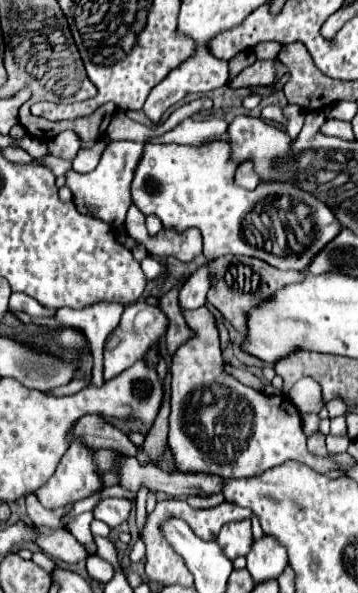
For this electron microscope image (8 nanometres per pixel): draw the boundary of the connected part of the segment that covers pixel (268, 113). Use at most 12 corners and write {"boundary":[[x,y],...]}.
{"boundary":[[264,107],[261,119],[281,126],[286,125],[282,108]]}

